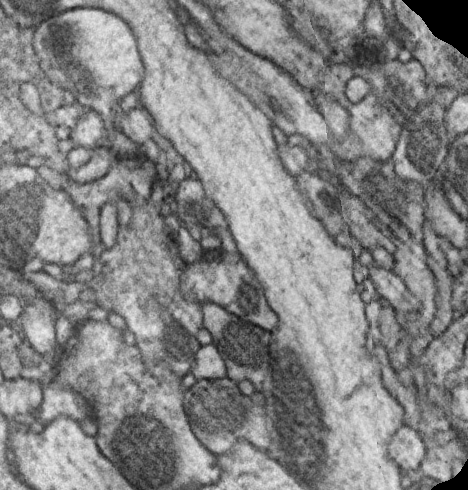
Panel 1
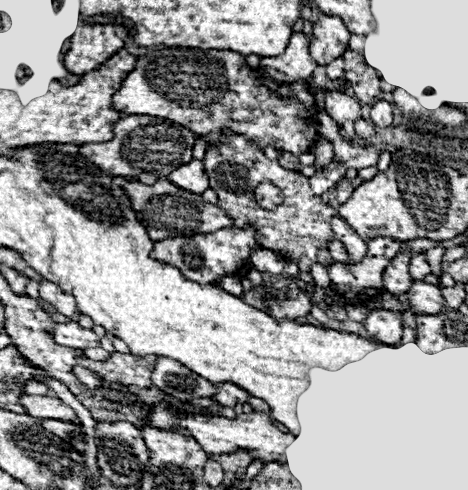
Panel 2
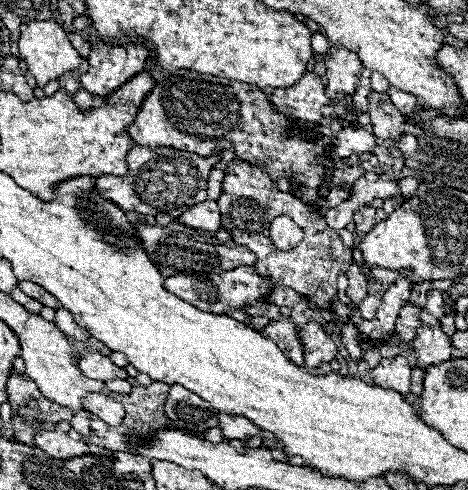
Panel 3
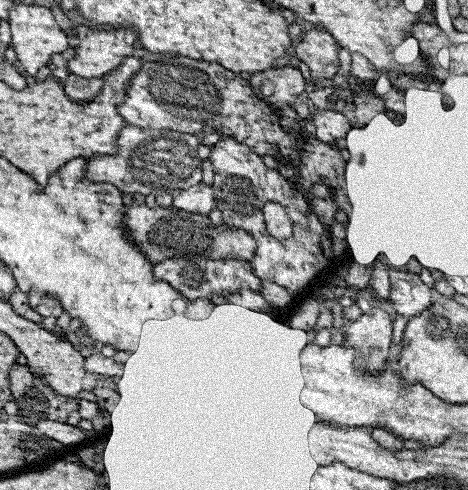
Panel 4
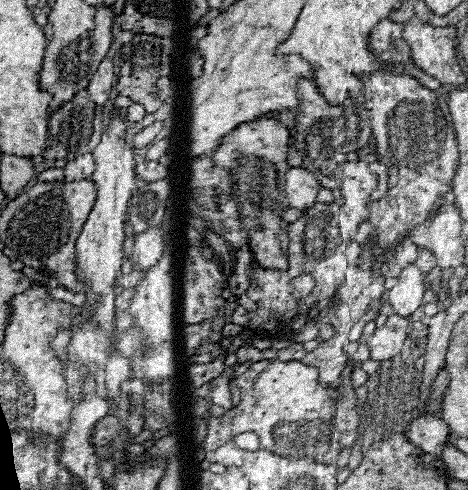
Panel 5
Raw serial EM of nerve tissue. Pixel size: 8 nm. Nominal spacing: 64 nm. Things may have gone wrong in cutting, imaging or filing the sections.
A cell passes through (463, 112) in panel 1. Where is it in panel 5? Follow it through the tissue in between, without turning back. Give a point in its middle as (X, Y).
(15, 173)

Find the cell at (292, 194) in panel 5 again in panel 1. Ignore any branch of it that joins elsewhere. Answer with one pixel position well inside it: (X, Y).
(207, 361)

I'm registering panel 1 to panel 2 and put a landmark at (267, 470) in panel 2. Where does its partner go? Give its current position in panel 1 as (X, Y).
(312, 79)

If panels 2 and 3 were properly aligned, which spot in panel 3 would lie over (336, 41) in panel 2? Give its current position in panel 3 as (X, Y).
(354, 80)

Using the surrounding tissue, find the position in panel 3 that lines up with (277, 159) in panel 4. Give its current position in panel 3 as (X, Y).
(290, 179)

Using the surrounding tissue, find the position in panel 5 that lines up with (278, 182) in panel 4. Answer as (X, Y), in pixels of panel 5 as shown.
(336, 286)

